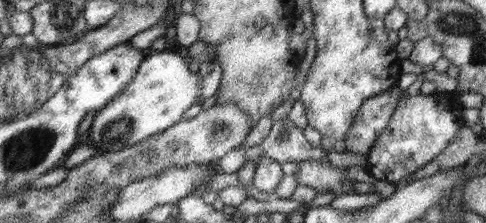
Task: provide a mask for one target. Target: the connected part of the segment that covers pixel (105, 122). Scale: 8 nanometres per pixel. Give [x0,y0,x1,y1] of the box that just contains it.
[90,50,202,153]

